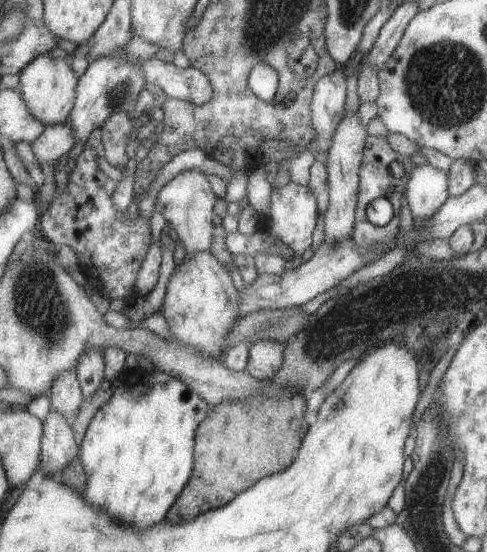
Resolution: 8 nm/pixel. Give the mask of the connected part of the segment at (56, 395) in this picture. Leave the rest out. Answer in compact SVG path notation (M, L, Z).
M75 369L62 371L58 373L58 377L54 377L48 391L48 398L49 409L62 413L62 417L71 422L83 399Z

